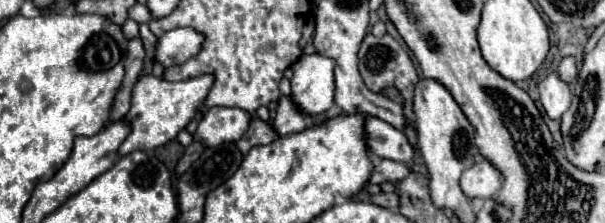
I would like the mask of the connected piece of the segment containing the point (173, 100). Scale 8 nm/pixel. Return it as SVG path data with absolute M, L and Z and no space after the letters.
M151 74L141 76L133 86L131 108L123 116L123 120L131 128L131 132L123 140L123 144L119 146L117 154L125 156L125 154L131 154L135 150L145 152L145 150L153 150L153 148L163 146L169 140L173 140L199 112L199 108L203 106L203 100L205 100L211 86L213 86L213 76L207 76L207 74L203 74L199 78L181 80L181 82L167 82L167 80L155 78Z

